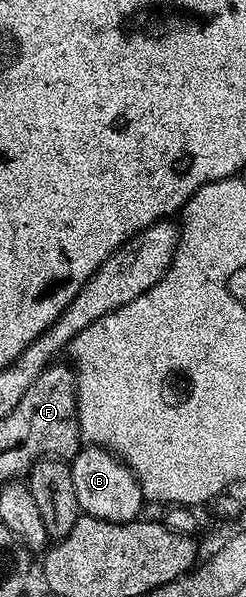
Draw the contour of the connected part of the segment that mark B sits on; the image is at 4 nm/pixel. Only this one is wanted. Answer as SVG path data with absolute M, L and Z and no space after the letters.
M96 445L82 446L71 461L71 481L75 481L75 497L79 497L82 512L112 523L132 523L138 518L147 500L141 492L141 482L133 470L112 451Z

